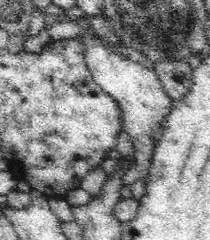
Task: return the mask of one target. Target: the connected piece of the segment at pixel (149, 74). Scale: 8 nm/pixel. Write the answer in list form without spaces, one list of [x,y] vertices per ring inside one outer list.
[[[83,34],[77,37],[85,43],[87,47],[85,59],[86,65],[89,67],[95,84],[101,88],[107,95],[115,100],[115,103],[121,107],[121,117],[125,123],[125,130],[131,136],[134,148],[134,162],[124,175],[122,186],[131,185],[135,180],[143,179],[147,176],[151,166],[151,159],[154,153],[154,142],[151,138],[151,132],[156,129],[158,124],[165,124],[170,110],[173,109],[173,102],[167,96],[162,82],[159,80],[154,69],[149,69],[141,63],[127,59],[123,55],[119,55],[110,51],[103,46],[103,41],[91,36],[91,34]]]

